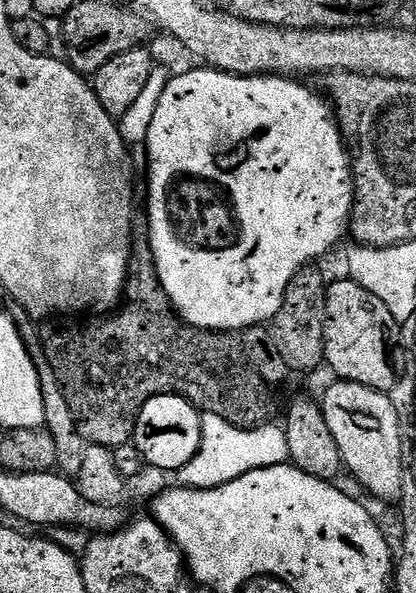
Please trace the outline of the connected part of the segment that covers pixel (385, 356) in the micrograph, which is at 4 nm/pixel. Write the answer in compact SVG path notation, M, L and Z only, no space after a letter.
M343 279L328 284L324 319L324 358L327 367L332 367L341 381L391 393L398 379L397 365L396 368L392 365L392 335L395 332L397 335L397 322L390 310L382 306L382 301L370 294L370 290L362 290L356 280Z

